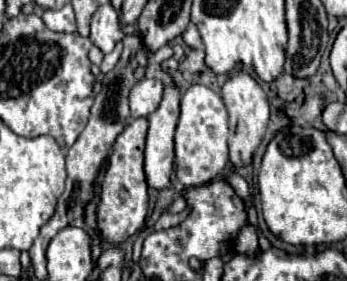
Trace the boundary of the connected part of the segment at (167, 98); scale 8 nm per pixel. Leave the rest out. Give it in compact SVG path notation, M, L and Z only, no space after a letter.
M165 86L159 108L147 116L149 132L145 146L145 174L151 188L163 190L169 186L173 172L173 134L179 120L179 88Z

